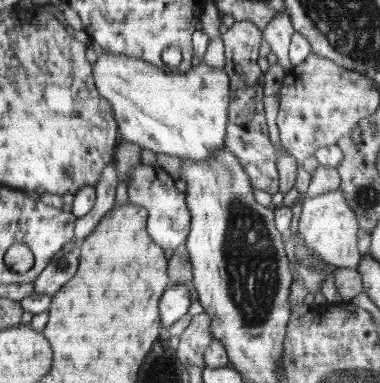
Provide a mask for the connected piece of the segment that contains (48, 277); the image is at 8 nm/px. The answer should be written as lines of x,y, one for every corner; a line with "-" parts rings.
78,251
56,253
54,258
50,260
49,265
34,280
35,291
50,296
60,293
64,284
74,277
78,265

